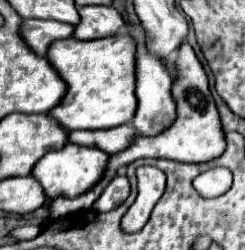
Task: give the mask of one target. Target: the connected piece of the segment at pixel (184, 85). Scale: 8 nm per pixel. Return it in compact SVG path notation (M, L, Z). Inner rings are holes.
M189 43L181 45L175 63L179 67L177 83L173 83L173 97L177 101L177 119L175 119L175 123L169 129L165 129L161 135L155 135L155 137L137 135L137 139L131 143L129 149L111 155L105 177L101 179L101 183L97 183L85 195L81 195L77 199L65 199L65 197L53 199L51 205L49 205L49 219L63 219L71 213L89 211L91 205L95 203L95 199L101 195L101 191L109 183L111 175L115 175L115 171L121 165L129 165L135 159L163 157L163 159L173 159L173 161L183 161L183 163L205 163L205 161L213 161L213 159L221 157L221 153L225 151L225 131L223 131L223 125L221 125L217 105L215 105L215 101L211 97L211 91L209 91L207 75L205 75L203 67L201 67L201 63L199 63L199 59L197 59L197 55L195 55L195 51L191 49Z

